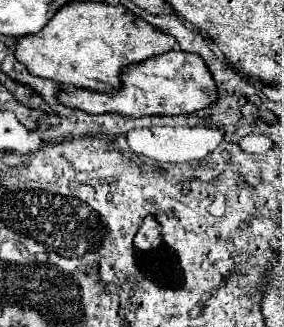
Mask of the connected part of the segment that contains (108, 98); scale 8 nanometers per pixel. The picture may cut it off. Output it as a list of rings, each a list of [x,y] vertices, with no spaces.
[[[172,49],[160,57],[146,59],[138,65],[130,65],[122,71],[122,89],[116,93],[94,93],[76,89],[72,93],[62,91],[58,99],[70,107],[86,113],[118,113],[126,117],[150,117],[150,115],[188,115],[210,107],[218,101],[218,89],[206,63],[200,55]]]

